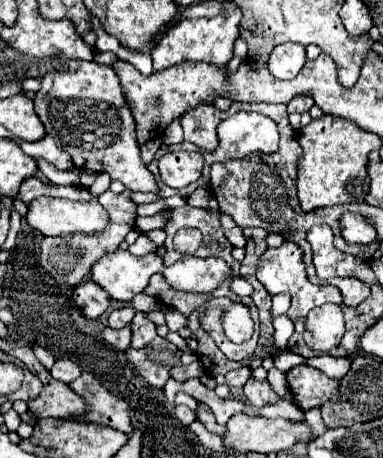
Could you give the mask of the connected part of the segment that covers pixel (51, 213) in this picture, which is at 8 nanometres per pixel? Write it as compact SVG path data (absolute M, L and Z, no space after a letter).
M93 195L93 199L89 201L71 201L71 199L49 199L49 197L39 197L29 205L29 213L27 213L27 223L41 231L43 235L55 235L55 237L65 237L65 235L73 235L73 233L99 233L109 225L109 213L103 209L103 205L95 199L97 195Z

